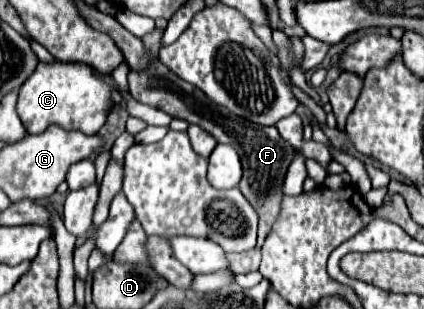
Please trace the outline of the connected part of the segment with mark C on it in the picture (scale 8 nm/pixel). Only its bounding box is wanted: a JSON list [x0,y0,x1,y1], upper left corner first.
[17,63,115,135]

